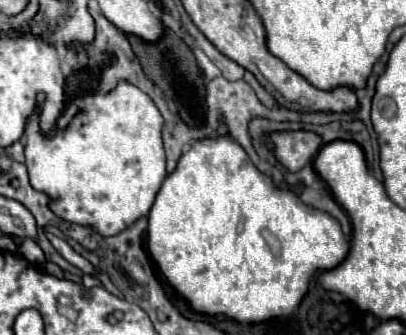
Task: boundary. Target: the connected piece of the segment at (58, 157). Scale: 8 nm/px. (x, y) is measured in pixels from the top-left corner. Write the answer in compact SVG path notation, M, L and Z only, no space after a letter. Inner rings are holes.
M119 83L109 95L91 93L71 101L61 113L53 137L45 137L39 131L37 119L33 117L20 139L25 148L25 163L31 185L53 199L51 209L55 209L57 217L79 225L91 225L99 235L115 235L149 213L167 175L161 125L163 117L155 103L129 83Z

